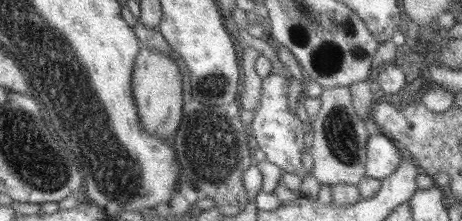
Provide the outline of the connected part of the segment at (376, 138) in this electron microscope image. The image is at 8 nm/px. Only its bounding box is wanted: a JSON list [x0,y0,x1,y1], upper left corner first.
[367,129,402,180]

